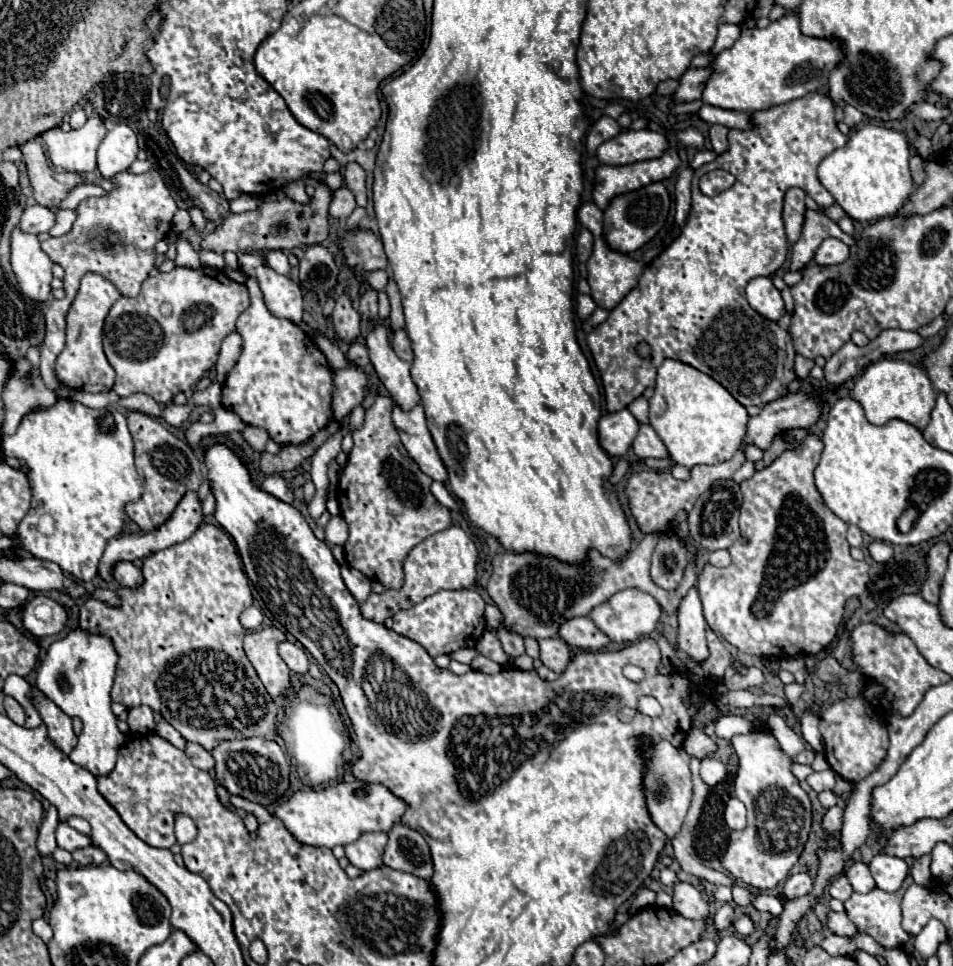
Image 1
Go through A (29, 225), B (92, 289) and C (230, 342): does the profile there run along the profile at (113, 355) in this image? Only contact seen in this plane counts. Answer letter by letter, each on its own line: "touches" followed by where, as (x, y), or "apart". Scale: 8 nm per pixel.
A: apart
B: touches (102, 344)
C: touches (220, 346)

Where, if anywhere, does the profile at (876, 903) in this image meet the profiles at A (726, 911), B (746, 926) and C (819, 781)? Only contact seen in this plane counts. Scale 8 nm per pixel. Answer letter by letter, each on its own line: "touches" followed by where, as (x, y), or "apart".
A: apart
B: apart
C: apart

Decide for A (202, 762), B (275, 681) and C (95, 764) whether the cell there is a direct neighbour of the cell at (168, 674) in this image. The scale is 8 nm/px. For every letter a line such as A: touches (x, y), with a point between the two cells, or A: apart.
A: touches (199, 745)
B: touches (253, 668)
C: touches (115, 651)

